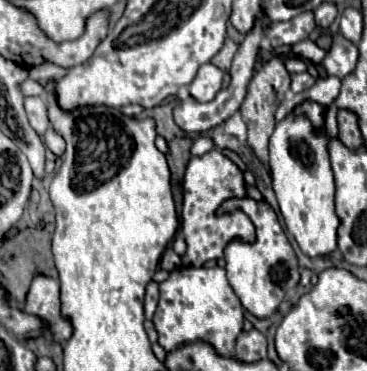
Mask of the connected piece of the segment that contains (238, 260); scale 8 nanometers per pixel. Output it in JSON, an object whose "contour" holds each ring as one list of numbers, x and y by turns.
{"contour":[[249,196,229,198,219,206,217,214,223,216,223,214,231,214,235,210,243,210,251,218,251,222,255,226,255,240,245,242,245,240,235,238,227,244,227,248,225,248,227,278,229,278,231,288,239,296,243,308,247,308,257,318,269,318,283,302,285,292,299,284,297,254,295,254,291,242,287,240,275,210,269,206,267,200,253,200]]}

